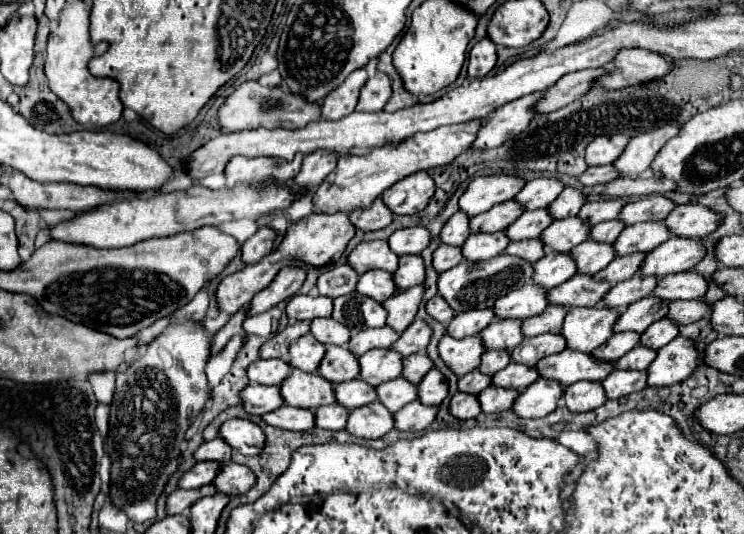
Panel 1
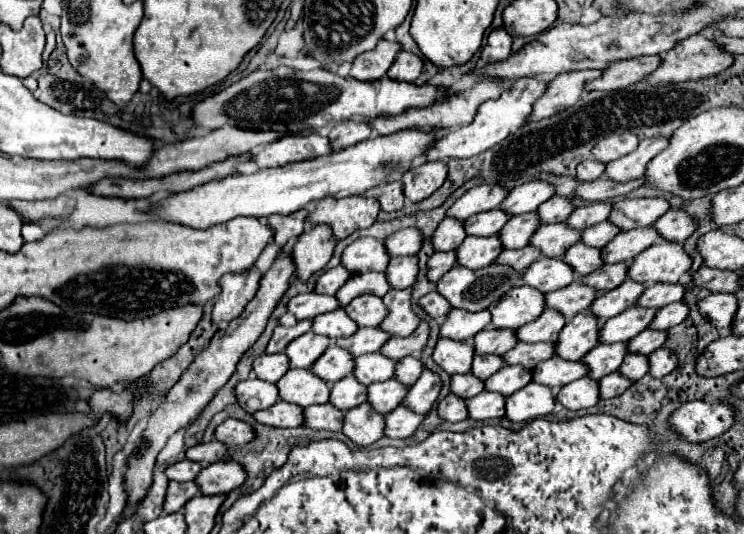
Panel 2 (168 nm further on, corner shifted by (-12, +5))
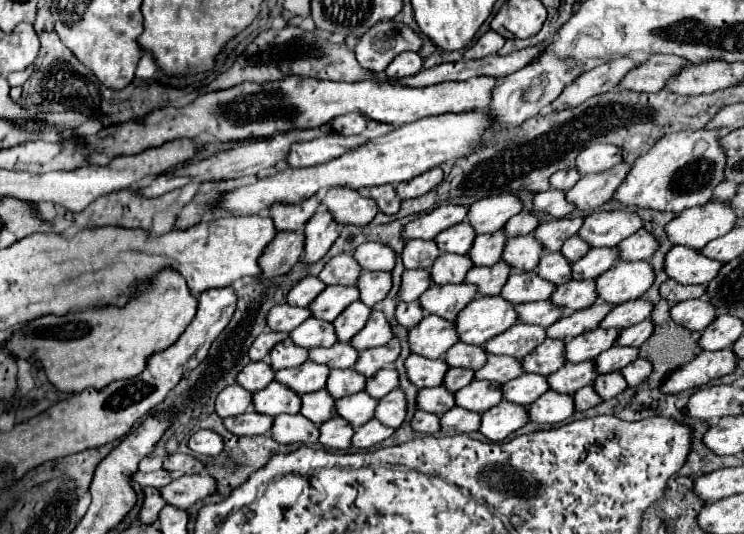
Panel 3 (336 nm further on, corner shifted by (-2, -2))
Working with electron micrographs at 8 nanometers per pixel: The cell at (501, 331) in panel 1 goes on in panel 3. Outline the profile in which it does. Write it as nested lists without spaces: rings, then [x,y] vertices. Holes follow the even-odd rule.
[[[456,343],[446,351],[446,363],[450,367],[472,367],[480,369],[488,359],[488,353],[482,345],[466,345]]]

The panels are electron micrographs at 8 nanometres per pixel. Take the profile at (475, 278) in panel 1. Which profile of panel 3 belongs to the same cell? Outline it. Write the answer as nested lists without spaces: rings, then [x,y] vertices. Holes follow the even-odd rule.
[[[458,283],[458,285],[430,285],[422,295],[420,295],[420,305],[424,311],[432,315],[440,315],[448,321],[454,321],[458,313],[472,301],[476,299],[478,289],[470,283]]]

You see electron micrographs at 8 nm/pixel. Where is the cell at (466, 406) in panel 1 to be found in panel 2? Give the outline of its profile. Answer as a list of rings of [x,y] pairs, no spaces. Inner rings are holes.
[[[448,394],[438,402],[438,416],[446,422],[460,422],[468,414],[466,402],[462,398],[456,398],[454,394]]]

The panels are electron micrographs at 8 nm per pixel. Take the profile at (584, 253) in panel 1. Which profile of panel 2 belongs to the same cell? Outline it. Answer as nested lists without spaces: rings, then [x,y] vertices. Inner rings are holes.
[[[582,242],[572,244],[566,252],[564,252],[564,262],[580,276],[590,274],[592,270],[598,270],[602,266],[600,262],[600,250],[596,248],[588,248]]]

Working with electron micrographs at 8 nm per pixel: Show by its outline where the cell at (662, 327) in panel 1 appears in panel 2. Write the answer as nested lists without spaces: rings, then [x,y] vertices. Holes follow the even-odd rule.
[[[642,330],[642,334],[638,334],[636,338],[632,338],[628,342],[628,352],[630,354],[642,354],[642,356],[650,356],[654,350],[658,350],[664,344],[666,332],[658,332],[658,330]]]

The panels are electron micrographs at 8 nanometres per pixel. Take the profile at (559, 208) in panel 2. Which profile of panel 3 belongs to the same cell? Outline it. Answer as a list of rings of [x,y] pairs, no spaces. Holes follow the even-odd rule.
[[[522,211],[518,215],[514,215],[506,225],[506,235],[508,237],[518,237],[518,235],[528,235],[528,233],[534,233],[534,229],[538,229],[540,225],[540,219],[534,215],[534,213],[528,213],[528,211]]]

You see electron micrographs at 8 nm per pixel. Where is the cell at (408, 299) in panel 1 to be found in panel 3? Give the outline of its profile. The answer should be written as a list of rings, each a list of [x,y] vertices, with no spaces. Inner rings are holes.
[[[372,311],[366,327],[358,333],[358,337],[354,337],[350,341],[350,345],[354,345],[358,351],[364,351],[364,349],[370,349],[370,347],[382,347],[392,337],[394,337],[394,331],[392,331],[390,323],[386,321],[384,313],[382,311]]]

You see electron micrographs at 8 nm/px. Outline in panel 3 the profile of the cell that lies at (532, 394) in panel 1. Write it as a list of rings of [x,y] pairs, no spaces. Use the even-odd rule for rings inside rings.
[[[502,401],[482,413],[480,433],[490,441],[504,441],[526,423],[530,423],[530,417],[524,405],[510,405],[510,401]]]

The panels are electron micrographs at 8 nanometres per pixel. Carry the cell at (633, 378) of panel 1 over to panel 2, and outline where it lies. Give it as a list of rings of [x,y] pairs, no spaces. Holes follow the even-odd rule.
[[[612,372],[608,376],[604,376],[602,380],[598,380],[600,386],[600,398],[614,398],[616,394],[622,394],[632,382],[628,382],[628,378],[622,378],[618,372]]]

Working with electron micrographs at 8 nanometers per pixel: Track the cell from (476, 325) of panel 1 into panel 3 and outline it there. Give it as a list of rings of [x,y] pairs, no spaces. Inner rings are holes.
[[[426,315],[414,329],[410,329],[408,341],[410,341],[412,353],[418,353],[430,359],[440,359],[454,343],[458,343],[458,333],[454,329],[454,323],[442,317]]]

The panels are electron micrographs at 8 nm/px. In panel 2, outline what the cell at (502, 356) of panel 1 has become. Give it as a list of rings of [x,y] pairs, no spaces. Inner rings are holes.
[[[474,356],[474,362],[472,362],[472,374],[478,378],[478,380],[486,380],[490,378],[494,372],[498,372],[500,368],[504,366],[504,360],[500,356]]]

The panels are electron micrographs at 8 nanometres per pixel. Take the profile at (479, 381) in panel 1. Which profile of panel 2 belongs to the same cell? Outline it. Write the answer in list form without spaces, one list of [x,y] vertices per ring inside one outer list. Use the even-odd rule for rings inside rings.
[[[456,374],[450,380],[450,392],[458,398],[472,398],[484,390],[484,382],[478,378],[472,378],[472,374]]]

